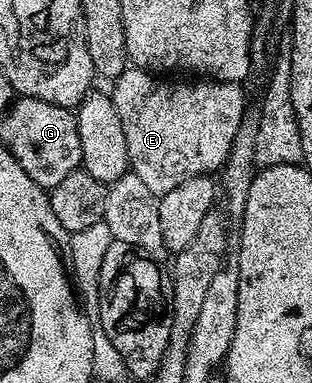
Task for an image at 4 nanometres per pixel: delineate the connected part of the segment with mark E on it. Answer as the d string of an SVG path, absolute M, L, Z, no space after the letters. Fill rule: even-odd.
M128 66L113 81L113 90L109 95L113 106L117 106L117 114L121 118L121 126L125 126L125 146L129 150L129 168L153 190L155 196L164 196L173 186L185 182L189 178L215 174L222 169L229 158L230 146L236 137L237 128L248 111L247 96L243 93L242 83L234 84L228 80L210 78L192 79L192 84L178 84L178 79L164 78L145 68Z

